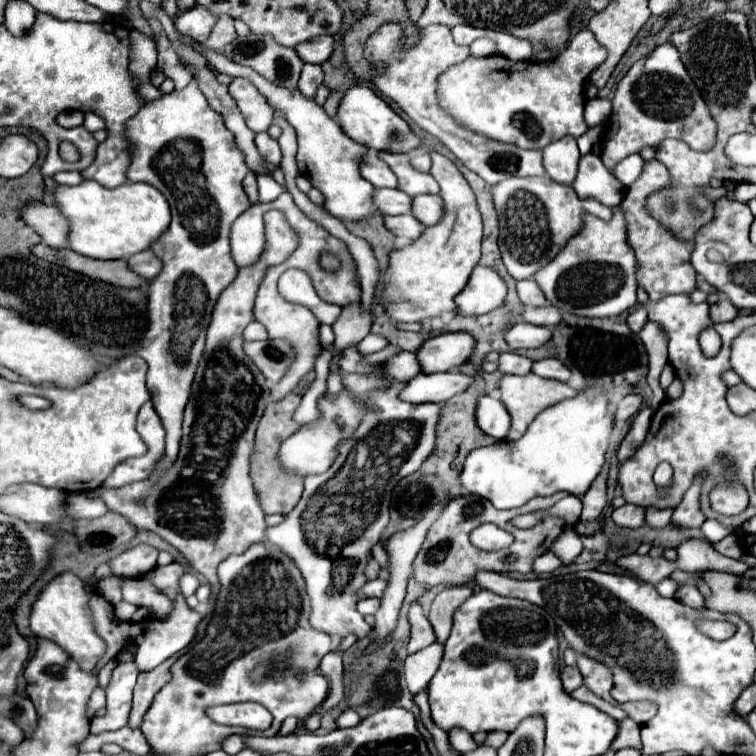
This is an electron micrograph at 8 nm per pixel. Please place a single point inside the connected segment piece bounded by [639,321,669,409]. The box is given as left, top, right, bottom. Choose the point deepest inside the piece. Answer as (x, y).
(654, 339)

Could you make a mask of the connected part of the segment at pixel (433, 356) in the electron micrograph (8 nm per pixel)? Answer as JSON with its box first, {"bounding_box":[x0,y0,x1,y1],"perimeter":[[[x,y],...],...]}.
{"bounding_box":[415,333,475,373],"perimeter":[[[443,333],[427,339],[415,355],[423,373],[451,371],[471,355],[473,345],[475,341],[469,333]]]}

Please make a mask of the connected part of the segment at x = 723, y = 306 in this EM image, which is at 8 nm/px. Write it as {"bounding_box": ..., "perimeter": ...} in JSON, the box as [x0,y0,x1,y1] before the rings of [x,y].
{"bounding_box":[709,299,739,323],"perimeter":[[[721,299],[721,301],[717,301],[715,305],[709,307],[709,317],[711,317],[711,321],[715,321],[715,323],[731,321],[737,313],[739,313],[737,307],[731,305],[727,299]]]}

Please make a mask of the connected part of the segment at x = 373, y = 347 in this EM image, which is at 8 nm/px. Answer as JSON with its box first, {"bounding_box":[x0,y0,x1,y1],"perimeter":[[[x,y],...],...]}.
{"bounding_box":[357,333,387,355],"perimeter":[[[369,333],[359,345],[357,345],[357,351],[361,355],[367,355],[367,353],[373,353],[373,351],[379,351],[387,345],[387,339],[383,335],[375,335],[375,333]]]}

